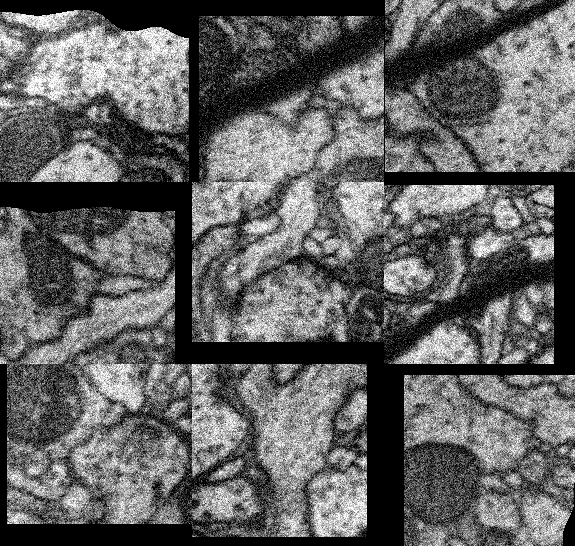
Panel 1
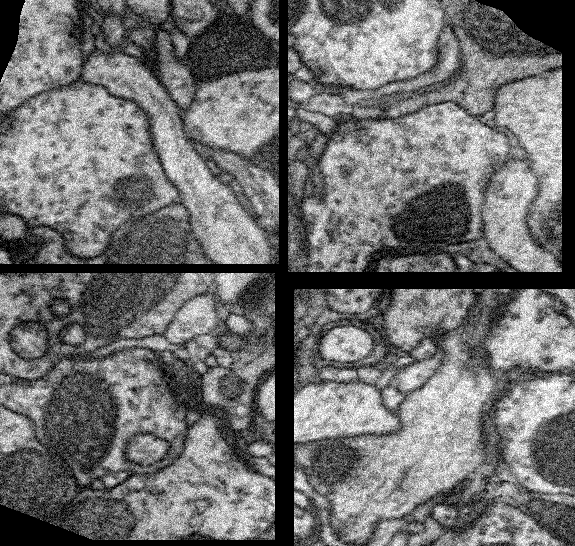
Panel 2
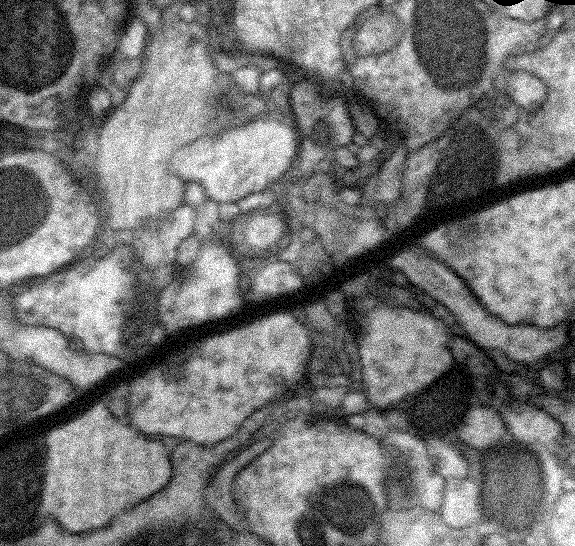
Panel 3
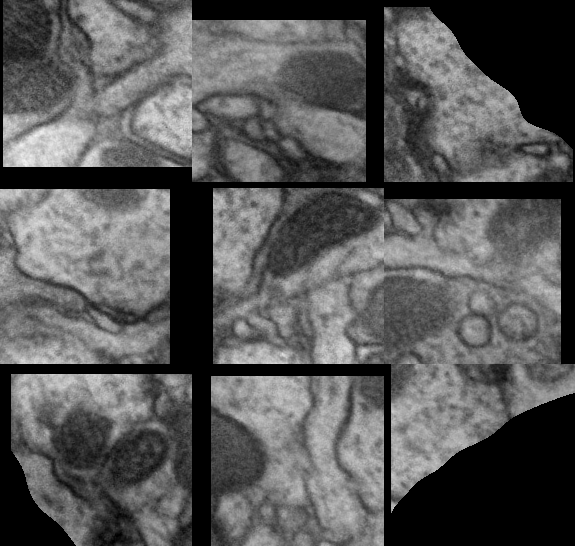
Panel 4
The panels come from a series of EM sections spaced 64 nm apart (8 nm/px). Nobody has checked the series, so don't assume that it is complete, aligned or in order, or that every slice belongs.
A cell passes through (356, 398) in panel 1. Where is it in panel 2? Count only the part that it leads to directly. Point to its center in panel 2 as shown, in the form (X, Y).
(411, 377)

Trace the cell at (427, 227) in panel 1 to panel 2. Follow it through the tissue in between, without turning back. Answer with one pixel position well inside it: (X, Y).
(334, 374)

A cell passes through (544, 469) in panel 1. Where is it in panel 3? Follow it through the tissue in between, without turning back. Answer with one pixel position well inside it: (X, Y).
(521, 386)

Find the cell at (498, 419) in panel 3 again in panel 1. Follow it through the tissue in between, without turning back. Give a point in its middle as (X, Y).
(496, 512)

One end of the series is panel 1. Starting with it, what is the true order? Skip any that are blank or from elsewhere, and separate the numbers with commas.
1, 4, 2, 3

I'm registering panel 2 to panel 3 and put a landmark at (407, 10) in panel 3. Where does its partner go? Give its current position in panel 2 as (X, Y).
(109, 459)

